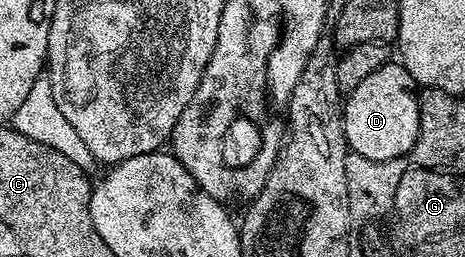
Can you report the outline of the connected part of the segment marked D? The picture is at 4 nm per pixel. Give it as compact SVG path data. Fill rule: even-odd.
M401 62L384 64L345 96L342 124L347 148L368 161L392 161L412 149L418 140L420 91Z

